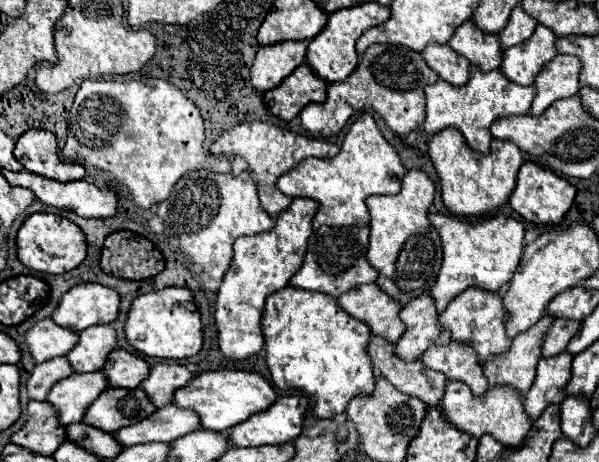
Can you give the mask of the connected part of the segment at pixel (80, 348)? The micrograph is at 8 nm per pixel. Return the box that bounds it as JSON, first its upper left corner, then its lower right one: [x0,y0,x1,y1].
[66,325,116,373]

